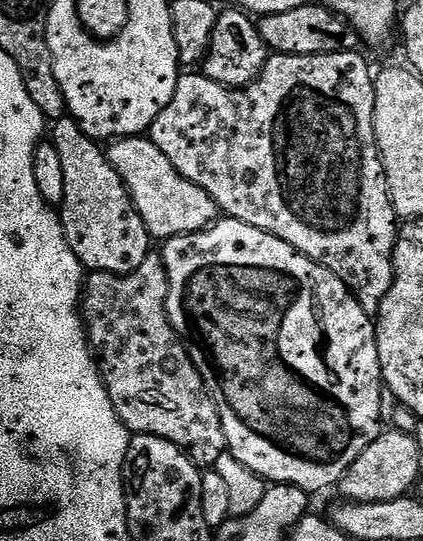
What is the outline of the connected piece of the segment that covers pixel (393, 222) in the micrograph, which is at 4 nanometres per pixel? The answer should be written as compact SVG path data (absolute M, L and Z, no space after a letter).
M340 50L334 54L273 54L265 61L261 75L251 85L240 88L219 84L201 72L182 73L177 79L171 104L167 104L167 108L163 108L163 112L155 116L148 128L147 137L155 144L155 148L159 148L159 152L163 152L163 156L167 156L167 160L171 160L171 164L175 164L183 177L203 188L203 192L207 192L211 200L215 200L218 211L291 244L291 248L295 248L303 256L335 272L335 276L339 276L339 280L343 280L343 284L359 300L361 307L373 316L383 304L393 283L393 249L397 243L399 219L389 195L387 176L375 136L375 74L372 69L369 71L368 64L359 55L360 53L352 50Z

